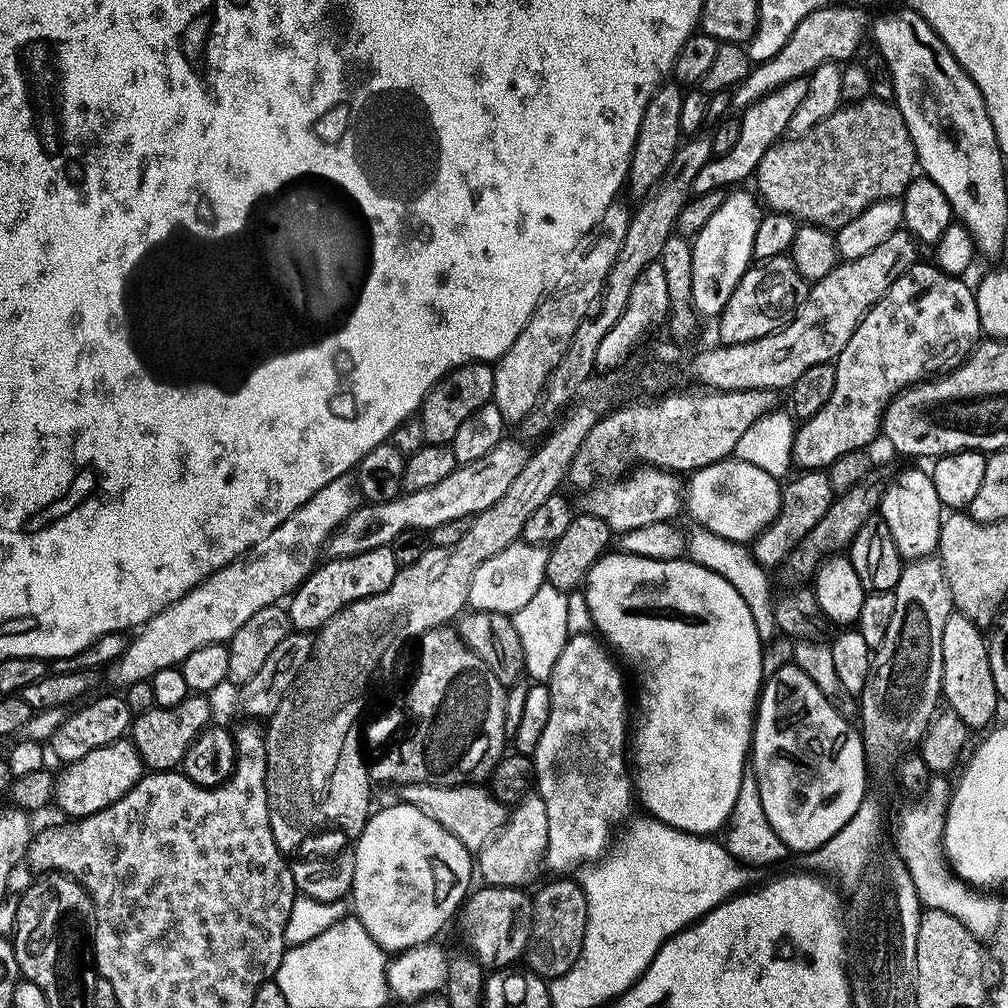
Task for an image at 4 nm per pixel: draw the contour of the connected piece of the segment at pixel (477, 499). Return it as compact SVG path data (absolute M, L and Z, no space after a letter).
M503 438L482 458L456 467L448 477L442 478L442 482L438 482L438 486L404 492L392 500L377 504L361 503L328 539L327 555L333 560L350 558L366 550L387 548L394 538L398 538L398 534L411 528L429 530L452 524L455 520L467 521L473 514L494 506L494 502L498 502L498 498L510 490L510 482L522 474L522 466L526 466L529 455L529 449L524 449L518 441Z

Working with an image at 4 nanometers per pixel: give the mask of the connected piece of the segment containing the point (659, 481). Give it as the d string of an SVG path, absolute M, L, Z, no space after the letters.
M651 466L637 467L626 479L619 482L604 484L600 487L602 488L599 491L594 488L587 493L587 496L589 496L585 500L584 506L582 506L583 511L598 518L602 518L602 520L608 524L611 533L620 536L626 534L630 530L635 530L635 528L641 528L641 526L673 521L673 517L679 510L681 512L684 504L684 486L681 479L675 473L666 472L663 469Z

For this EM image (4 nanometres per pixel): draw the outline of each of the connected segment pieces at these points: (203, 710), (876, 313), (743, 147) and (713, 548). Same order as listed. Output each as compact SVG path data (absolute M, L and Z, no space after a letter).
M190 694L178 706L151 708L139 713L132 721L130 739L136 748L136 755L144 763L148 772L170 772L179 769L184 763L186 750L198 738L198 734L213 723L209 697L204 694Z
M917 262L892 283L886 294L882 294L880 301L864 315L862 322L858 322L854 334L850 334L850 342L846 342L842 354L834 361L837 378L829 401L814 414L814 418L803 421L796 428L792 459L797 465L801 464L801 469L824 470L842 458L842 454L867 449L867 444L881 435L884 409L903 388L951 372L976 349L982 333L976 293L966 280L944 273L935 263Z
M807 79L791 80L778 90L756 100L749 108L743 109L742 115L739 117L738 142L726 154L713 156L711 160L706 162L706 166L702 166L702 170L698 170L692 187L693 193L700 195L724 192L741 185L738 183L742 180L751 181L756 175L758 162L762 162L762 154L766 154L766 150L773 148L788 132L790 118L794 118L794 110L798 110L802 98L806 98L807 93Z
M699 526L693 527L691 534L688 534L685 541L685 551L687 557L703 568L714 571L722 578L726 578L734 590L741 595L742 600L750 609L753 615L755 629L761 643L768 644L775 635L778 634L776 626L776 611L774 594L770 592L769 573L767 569L761 567L753 558L751 551L743 544L738 544L732 539L722 538L721 535L714 534Z

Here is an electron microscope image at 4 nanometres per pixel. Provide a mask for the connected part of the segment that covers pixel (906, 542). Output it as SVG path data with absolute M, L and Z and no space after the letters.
M908 468L900 472L888 488L883 489L878 514L890 526L890 534L894 534L894 542L905 561L923 560L931 557L940 547L940 521L942 505L938 498L938 490L934 490L934 482L927 471L920 468Z

